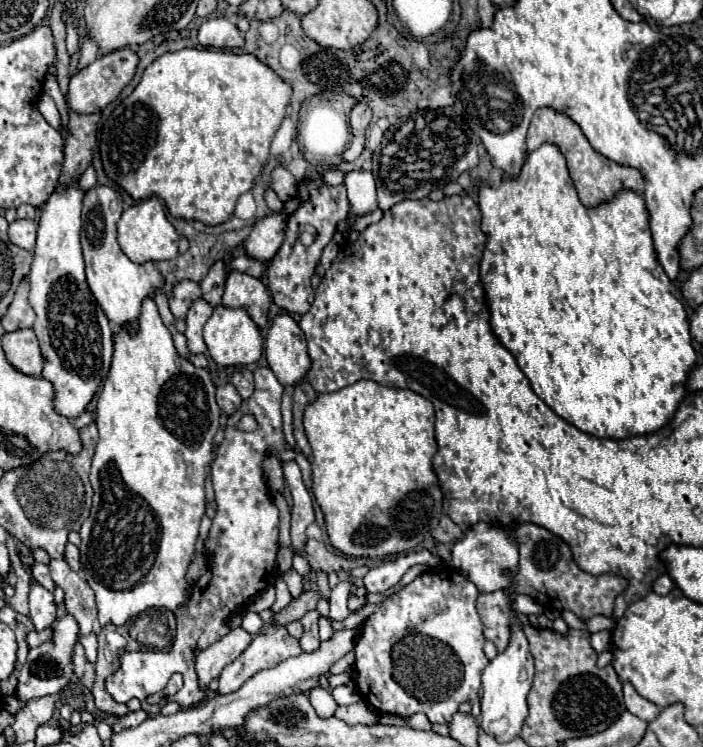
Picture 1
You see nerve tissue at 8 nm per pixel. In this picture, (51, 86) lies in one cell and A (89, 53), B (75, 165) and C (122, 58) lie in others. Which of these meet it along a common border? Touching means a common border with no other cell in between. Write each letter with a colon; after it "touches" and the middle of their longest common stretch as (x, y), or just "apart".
A: apart
B: touches (67, 119)
C: touches (65, 102)

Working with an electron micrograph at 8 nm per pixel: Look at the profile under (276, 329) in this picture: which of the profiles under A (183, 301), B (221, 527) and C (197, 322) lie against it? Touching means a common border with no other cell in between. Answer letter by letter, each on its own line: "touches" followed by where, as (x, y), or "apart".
A: apart
B: touches (276, 377)
C: apart

